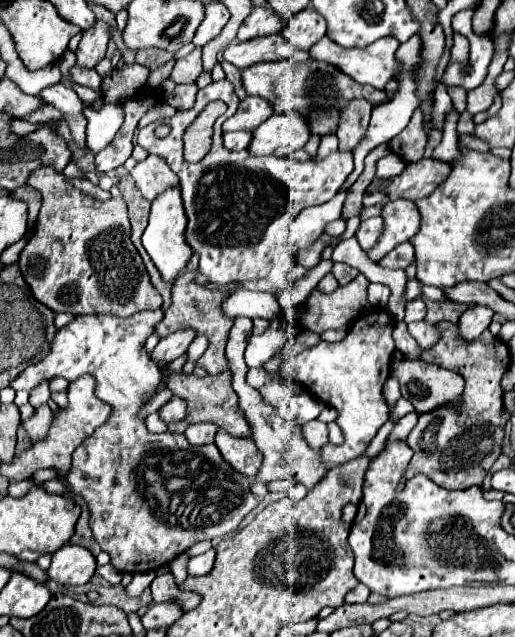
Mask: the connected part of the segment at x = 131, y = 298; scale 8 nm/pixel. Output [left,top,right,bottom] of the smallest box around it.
[20,167,162,315]

